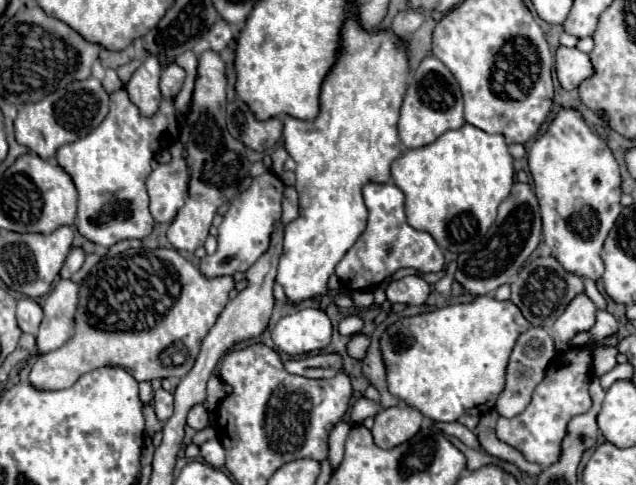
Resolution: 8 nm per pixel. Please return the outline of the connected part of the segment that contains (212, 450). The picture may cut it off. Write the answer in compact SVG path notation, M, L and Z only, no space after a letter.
M217 439L201 445L201 457L213 467L223 467L225 465L225 451L223 451L223 445Z

